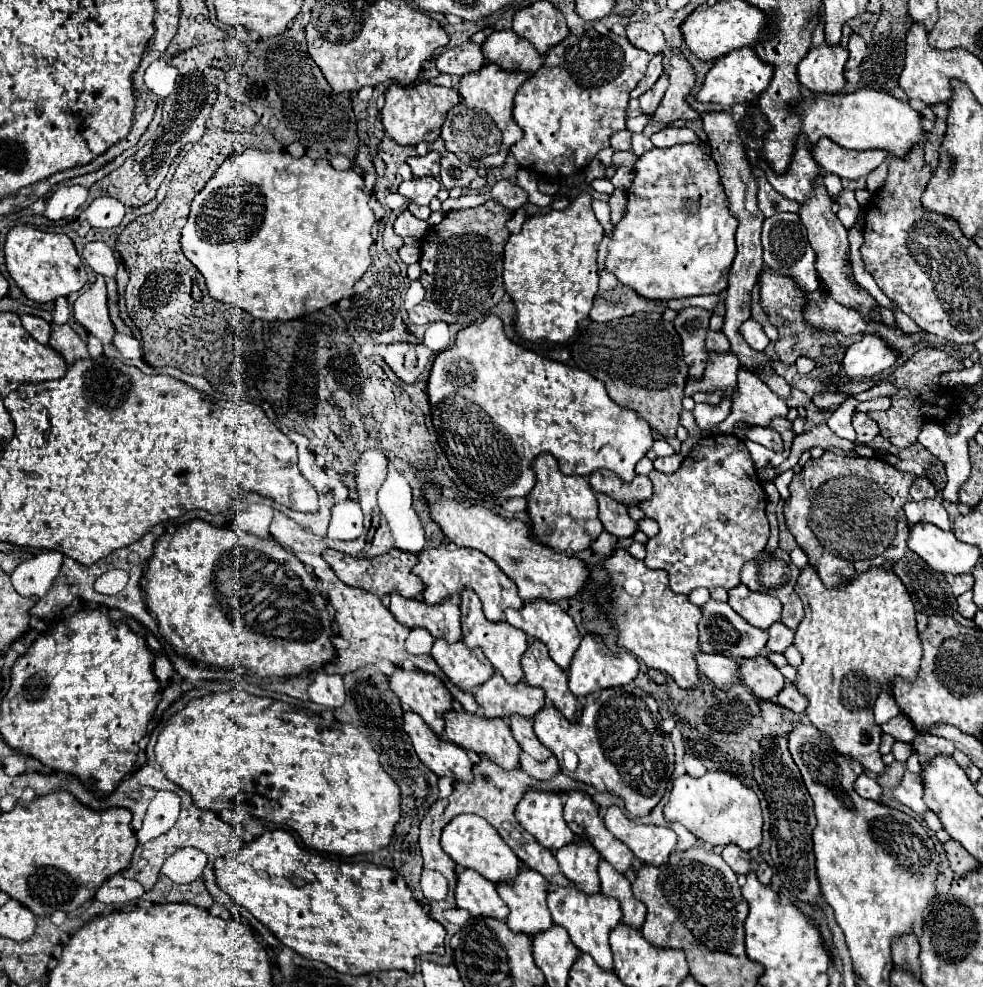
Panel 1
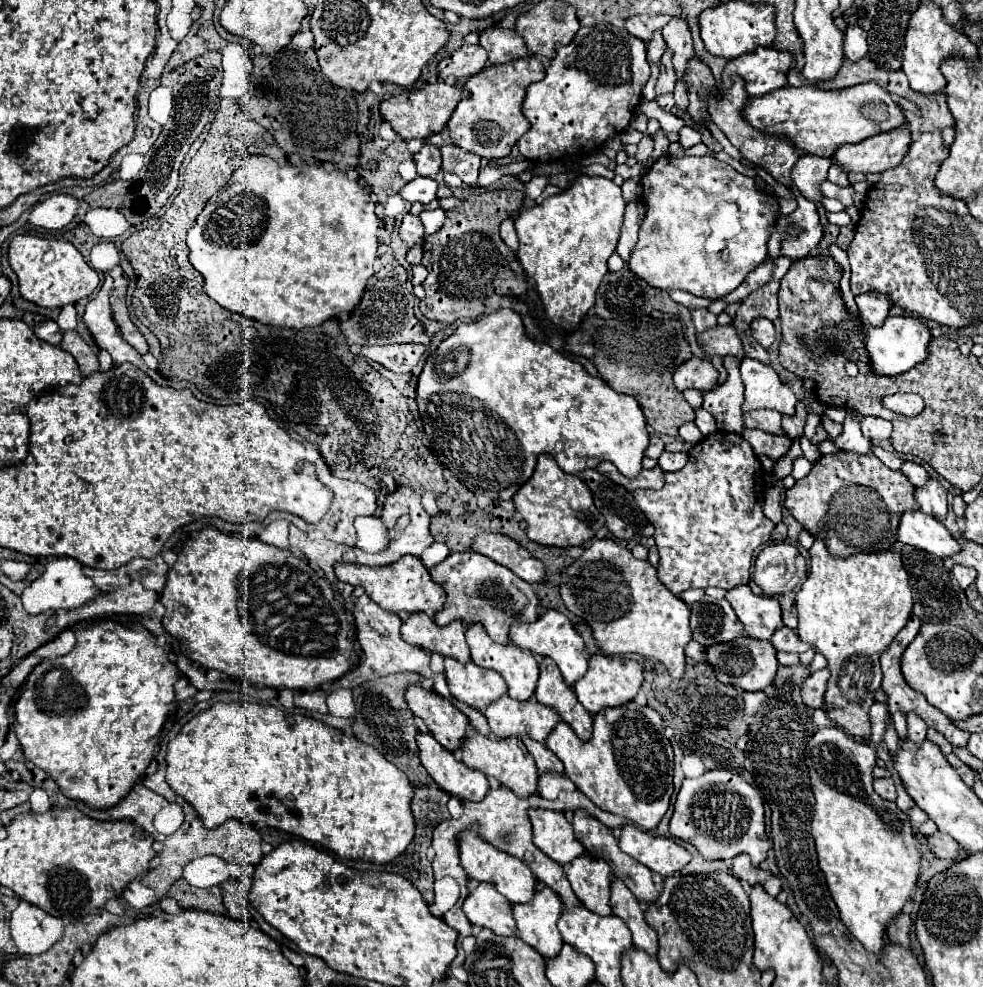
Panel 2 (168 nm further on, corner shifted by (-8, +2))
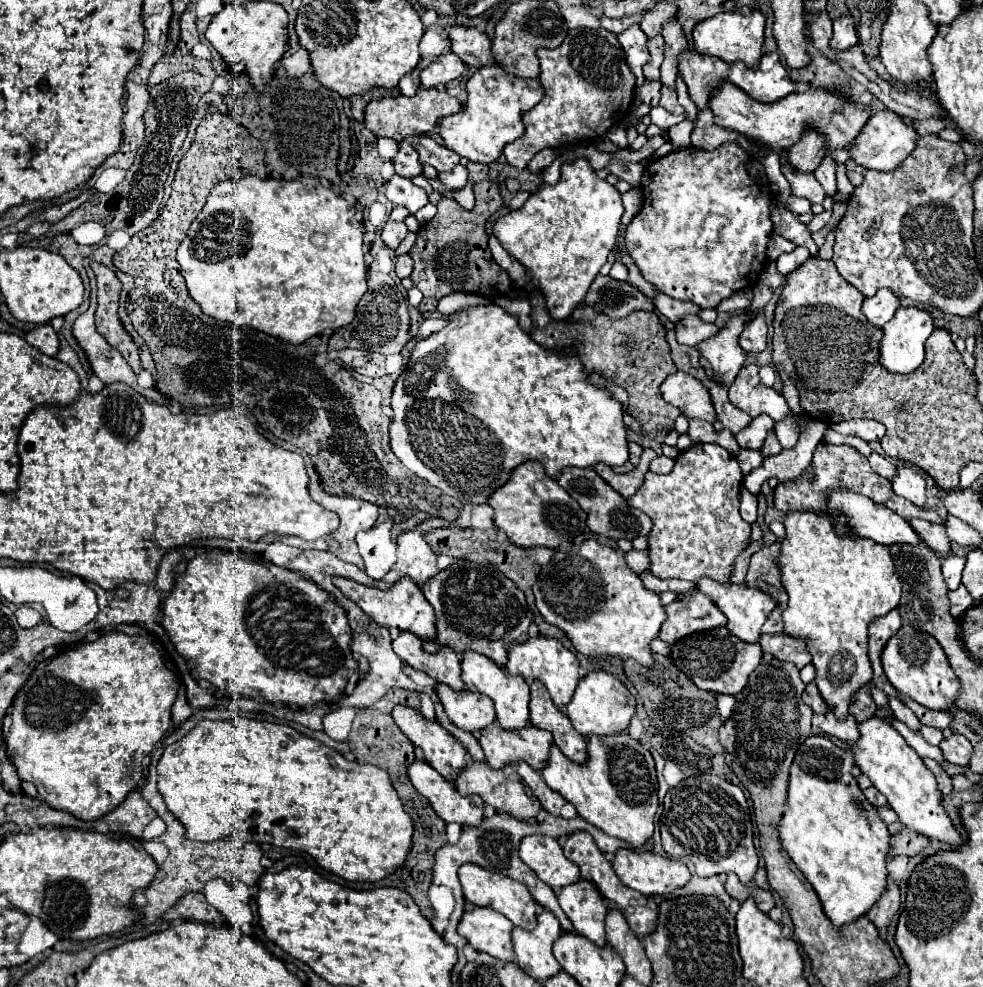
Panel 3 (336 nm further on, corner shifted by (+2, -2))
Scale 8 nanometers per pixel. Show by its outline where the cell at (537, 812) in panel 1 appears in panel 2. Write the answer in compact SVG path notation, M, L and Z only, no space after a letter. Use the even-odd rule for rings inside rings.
M530 808L528 816L534 830L534 844L554 862L566 866L584 852L564 812L546 810L546 808Z

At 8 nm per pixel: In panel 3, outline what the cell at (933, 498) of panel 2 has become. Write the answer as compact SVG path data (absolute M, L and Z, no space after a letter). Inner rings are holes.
M898 466L896 476L892 478L892 490L916 506L924 506L926 502L926 482L908 466Z

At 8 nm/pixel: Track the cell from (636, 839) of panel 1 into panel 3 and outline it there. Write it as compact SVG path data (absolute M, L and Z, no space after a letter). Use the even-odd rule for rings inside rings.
M620 850L614 856L614 872L622 880L624 886L644 894L644 896L666 896L672 894L678 888L684 888L690 880L690 872L684 862L680 860L670 860L664 856L658 856L654 852L636 852L636 850Z

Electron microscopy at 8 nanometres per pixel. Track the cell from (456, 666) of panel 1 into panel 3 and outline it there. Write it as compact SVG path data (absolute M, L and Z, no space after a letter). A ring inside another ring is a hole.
M438 684L436 690L450 722L470 734L476 734L488 728L496 720L492 700L486 696L476 696L474 692L452 692L452 688Z

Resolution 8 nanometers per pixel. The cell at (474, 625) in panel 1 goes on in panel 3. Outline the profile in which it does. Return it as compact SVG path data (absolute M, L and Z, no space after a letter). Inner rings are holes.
M464 652L462 656L462 680L470 692L484 694L492 698L496 708L496 720L500 728L504 730L520 730L528 724L528 702L530 702L530 688L526 680L520 680L520 676L506 676L504 668L496 668L492 660L486 660L486 656L480 656L476 652Z

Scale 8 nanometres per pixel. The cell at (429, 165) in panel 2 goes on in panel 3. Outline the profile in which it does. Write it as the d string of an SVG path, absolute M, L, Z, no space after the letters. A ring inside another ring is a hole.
M398 142L398 154L392 158L396 174L404 178L412 178L422 174L422 164L418 162L418 156L414 152L414 146L410 142Z

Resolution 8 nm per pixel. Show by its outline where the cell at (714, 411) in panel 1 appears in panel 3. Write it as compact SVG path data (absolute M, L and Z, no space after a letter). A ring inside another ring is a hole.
M754 312L732 314L716 336L712 336L696 346L696 350L712 364L714 380L720 380L722 384L730 386L732 380L736 378L736 374L740 372L740 368L744 366L746 352L740 348L738 336L740 336L744 324L748 320L752 320L754 316L756 316Z

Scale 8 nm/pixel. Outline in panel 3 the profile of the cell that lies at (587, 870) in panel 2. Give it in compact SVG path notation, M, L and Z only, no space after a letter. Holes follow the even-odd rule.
M584 880L570 884L558 892L558 902L568 920L574 924L574 932L594 942L598 948L606 944L604 918L608 914L604 898Z

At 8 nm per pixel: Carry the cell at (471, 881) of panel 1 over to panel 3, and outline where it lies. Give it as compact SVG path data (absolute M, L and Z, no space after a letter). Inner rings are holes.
M474 908L464 914L458 924L458 934L468 940L476 952L486 952L492 958L514 962L514 944L512 944L514 924L500 916L492 908Z

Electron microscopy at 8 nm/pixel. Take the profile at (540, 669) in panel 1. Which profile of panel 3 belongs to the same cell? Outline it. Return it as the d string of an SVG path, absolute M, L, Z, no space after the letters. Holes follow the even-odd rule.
M530 684L530 724L540 730L548 730L554 736L554 744L560 752L576 764L588 760L584 738L572 728L568 716L552 704L548 690L542 684Z

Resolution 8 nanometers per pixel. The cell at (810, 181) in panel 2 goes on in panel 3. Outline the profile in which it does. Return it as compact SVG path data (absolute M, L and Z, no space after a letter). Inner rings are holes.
M806 128L802 138L788 150L788 162L800 172L814 172L826 154L826 140L814 128Z

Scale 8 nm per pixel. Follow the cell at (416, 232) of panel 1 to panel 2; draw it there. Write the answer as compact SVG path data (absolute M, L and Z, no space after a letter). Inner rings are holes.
M406 214L404 220L402 220L402 226L400 226L400 238L408 244L408 246L416 246L416 244L422 244L426 234L424 234L424 224L418 216L414 214Z

